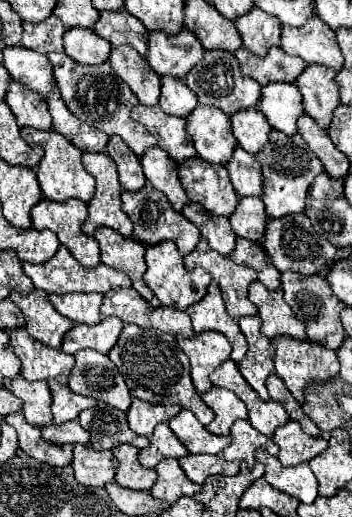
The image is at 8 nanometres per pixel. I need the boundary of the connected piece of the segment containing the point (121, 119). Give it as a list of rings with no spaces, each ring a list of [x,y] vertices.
[[[49,53],[47,57],[53,65],[53,75],[61,89],[61,95],[75,117],[105,131],[107,135],[119,135],[135,155],[143,155],[145,149],[157,145],[157,139],[143,125],[131,119],[131,109],[137,105],[137,97],[115,75],[115,71],[107,61],[101,65],[81,65],[65,53]]]

